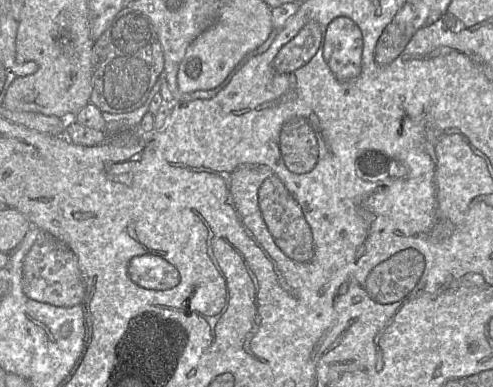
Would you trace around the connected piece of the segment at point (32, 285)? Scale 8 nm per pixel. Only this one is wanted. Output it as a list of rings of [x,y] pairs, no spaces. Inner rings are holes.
[[[43,231],[24,259],[22,284],[27,297],[59,307],[82,304],[86,291],[77,256],[65,243]]]

